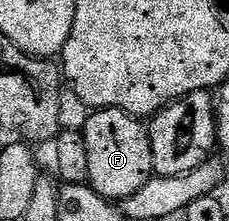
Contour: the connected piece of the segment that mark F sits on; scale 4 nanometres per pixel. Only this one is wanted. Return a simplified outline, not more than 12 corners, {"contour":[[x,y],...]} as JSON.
{"contour":[[96,109],[81,130],[89,184],[111,203],[153,175],[148,126]]}

